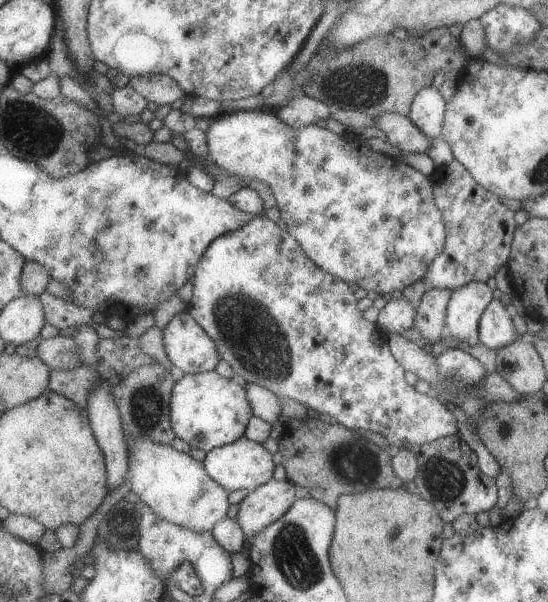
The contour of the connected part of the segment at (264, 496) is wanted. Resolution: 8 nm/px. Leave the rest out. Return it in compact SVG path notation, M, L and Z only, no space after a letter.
M281 464L274 466L271 477L265 484L248 491L238 504L235 519L243 531L247 546L251 546L253 537L262 528L285 514L296 499L294 484L286 479Z

